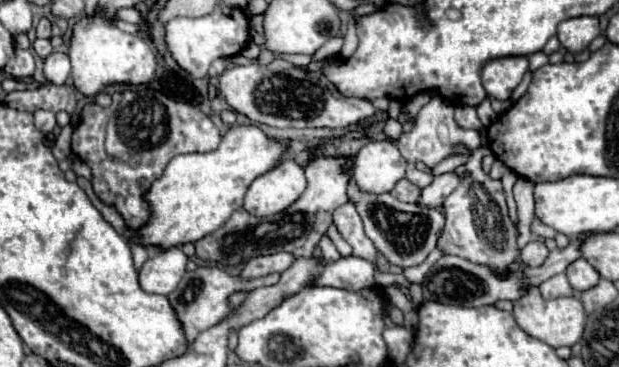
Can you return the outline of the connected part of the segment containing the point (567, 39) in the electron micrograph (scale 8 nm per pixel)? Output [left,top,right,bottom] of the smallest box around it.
[558,17,600,53]

